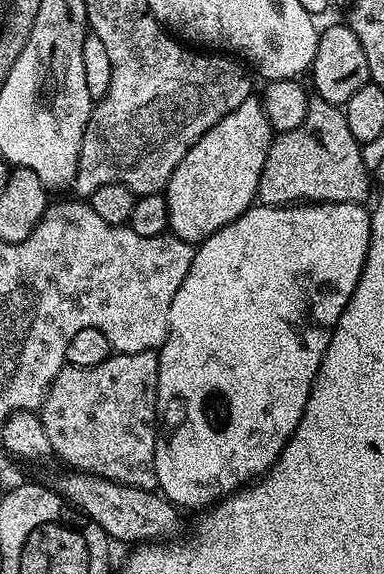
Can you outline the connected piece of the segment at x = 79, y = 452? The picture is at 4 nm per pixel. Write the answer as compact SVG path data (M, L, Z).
M123 352L110 354L106 360L99 362L99 366L87 366L86 368L64 367L59 370L48 388L45 390L45 401L39 409L39 415L43 422L43 430L47 430L47 438L53 447L52 455L66 460L70 469L88 472L95 476L102 476L104 480L110 480L116 484L126 484L132 488L152 489L157 482L157 475L153 469L155 462L155 446L157 445L157 358L158 353L152 352Z

